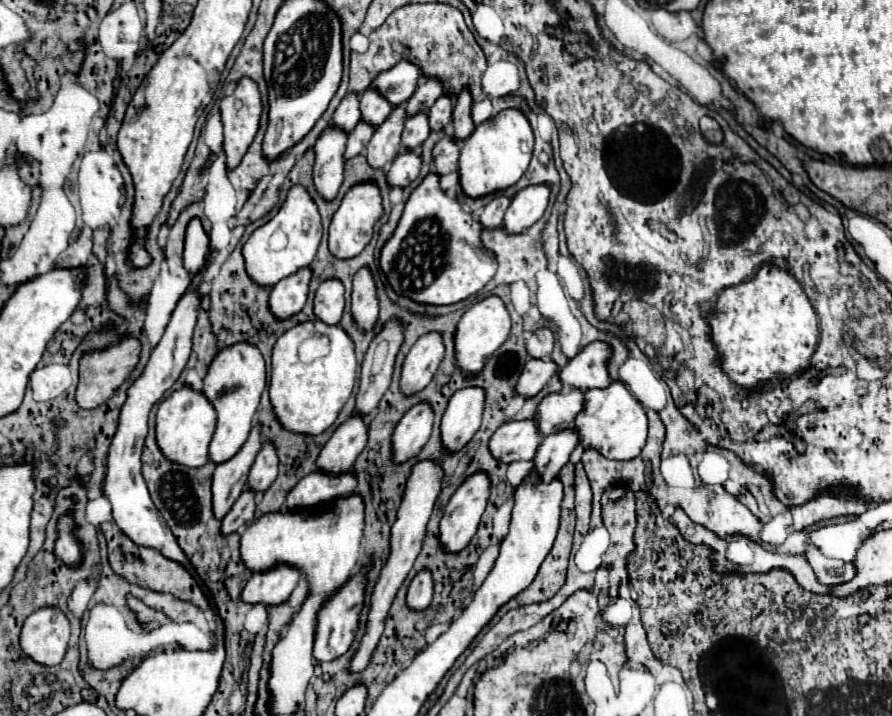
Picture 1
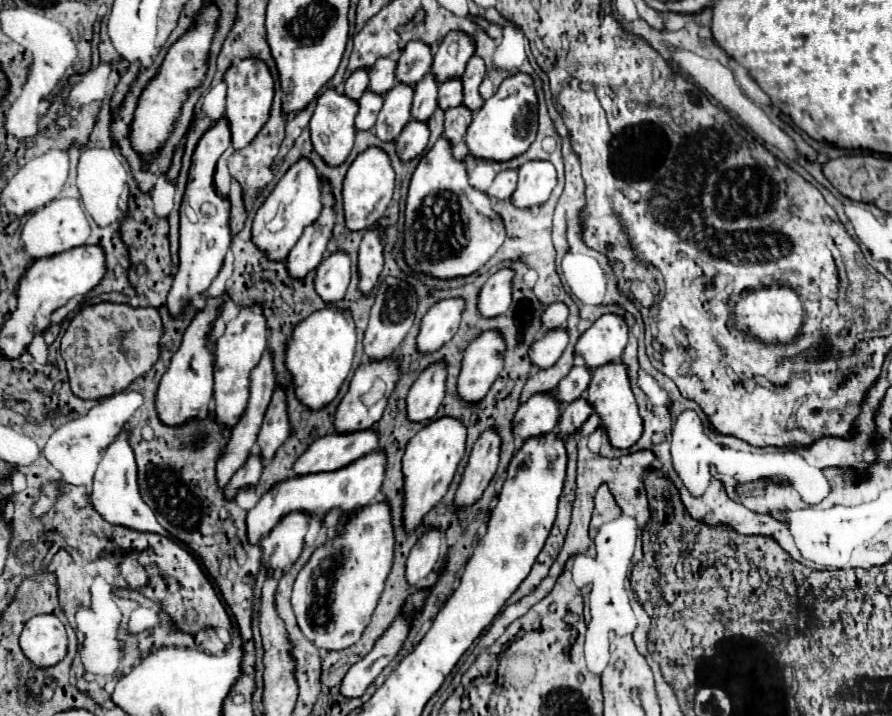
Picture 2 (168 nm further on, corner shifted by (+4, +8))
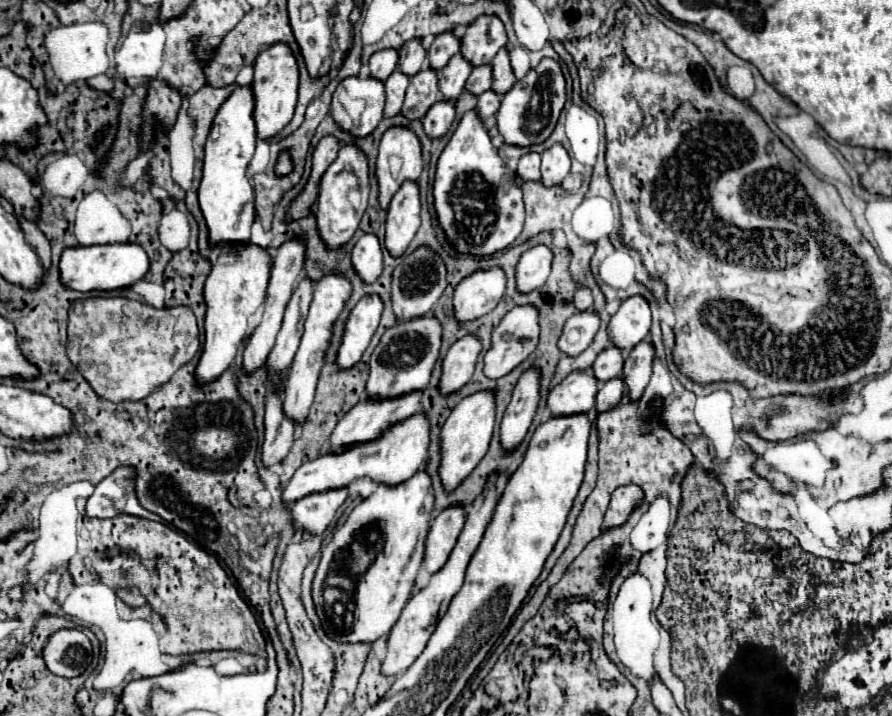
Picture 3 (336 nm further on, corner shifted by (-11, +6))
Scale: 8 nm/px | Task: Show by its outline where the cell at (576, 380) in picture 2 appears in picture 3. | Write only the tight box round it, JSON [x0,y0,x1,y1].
[593,347,623,381]

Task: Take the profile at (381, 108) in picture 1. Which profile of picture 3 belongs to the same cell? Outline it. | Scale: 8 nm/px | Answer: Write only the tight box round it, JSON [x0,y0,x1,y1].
[399,39,427,77]

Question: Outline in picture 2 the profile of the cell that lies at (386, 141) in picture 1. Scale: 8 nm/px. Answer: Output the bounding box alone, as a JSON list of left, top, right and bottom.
[374,83,414,141]

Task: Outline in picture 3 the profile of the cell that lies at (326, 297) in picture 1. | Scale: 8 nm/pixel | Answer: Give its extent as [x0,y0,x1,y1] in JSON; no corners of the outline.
[351,235,383,283]

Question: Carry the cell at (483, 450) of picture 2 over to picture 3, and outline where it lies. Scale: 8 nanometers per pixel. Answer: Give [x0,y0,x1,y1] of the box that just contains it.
[499,367,539,451]

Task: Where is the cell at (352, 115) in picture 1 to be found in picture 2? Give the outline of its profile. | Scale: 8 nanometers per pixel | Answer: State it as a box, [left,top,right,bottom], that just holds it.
[344,69,370,97]

